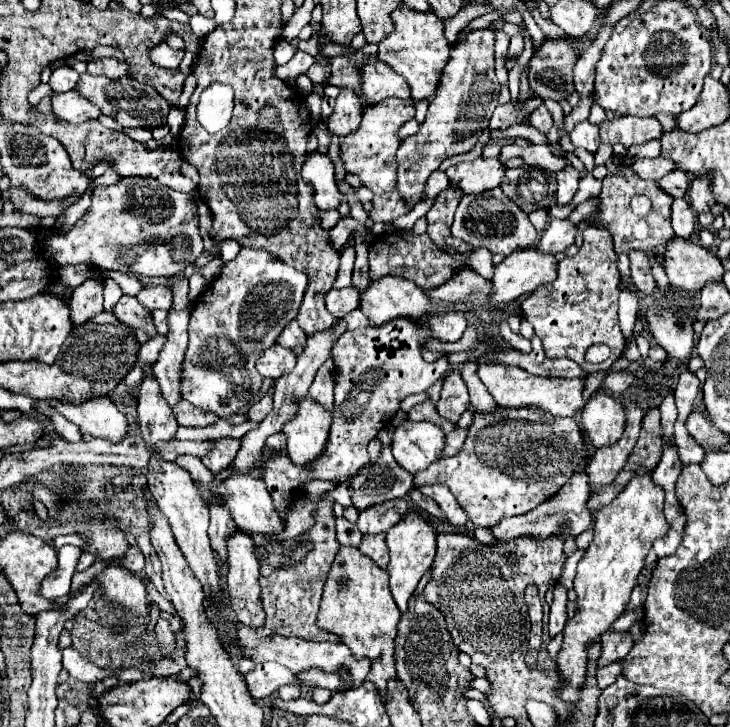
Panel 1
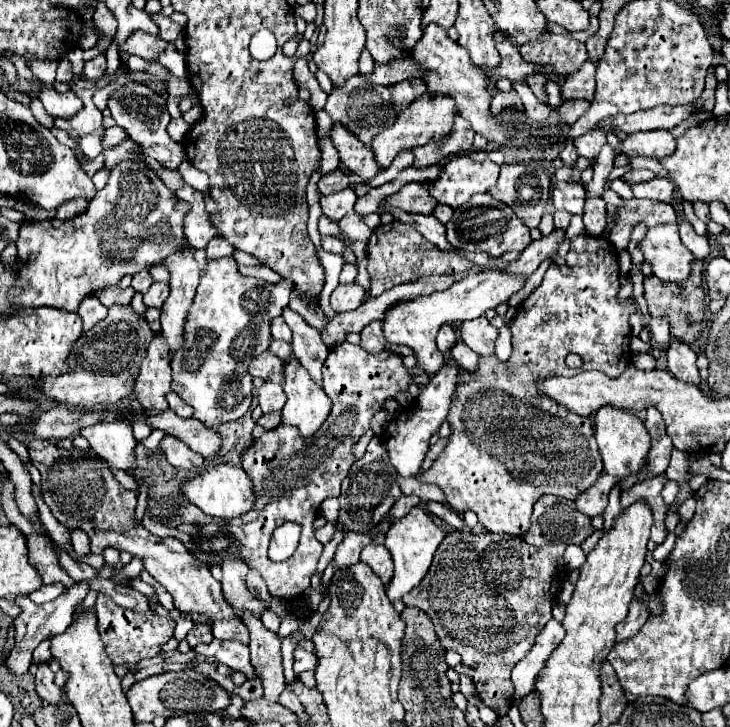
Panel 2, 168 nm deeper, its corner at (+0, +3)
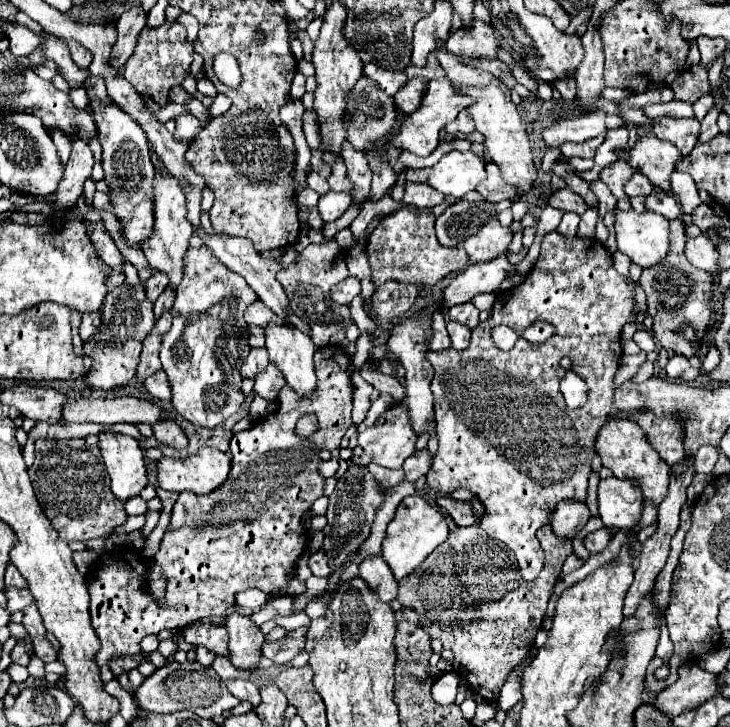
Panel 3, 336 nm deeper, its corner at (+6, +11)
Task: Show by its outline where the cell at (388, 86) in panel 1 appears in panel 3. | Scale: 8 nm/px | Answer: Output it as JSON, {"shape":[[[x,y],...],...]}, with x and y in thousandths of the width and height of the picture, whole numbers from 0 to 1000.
{"shape":[[[564,106],[556,120],[551,120],[542,131],[540,131],[540,142],[545,150],[551,150],[553,155],[567,155],[567,150],[573,150],[573,144],[578,142],[578,128],[584,128],[584,117],[586,109],[581,106]]]}

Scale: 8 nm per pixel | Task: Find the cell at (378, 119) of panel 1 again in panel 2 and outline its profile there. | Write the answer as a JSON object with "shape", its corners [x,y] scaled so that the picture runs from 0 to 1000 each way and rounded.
{"shape":[[[586,131],[573,133],[570,139],[564,139],[564,144],[559,144],[559,150],[545,153],[545,158],[542,158],[542,164],[540,164],[537,172],[526,175],[512,188],[510,208],[512,208],[512,216],[515,216],[518,230],[521,232],[532,232],[534,224],[537,224],[537,219],[545,213],[548,205],[564,205],[570,199],[586,197],[589,191],[603,191],[605,186],[611,186],[619,177],[622,158],[625,158],[625,144],[611,131],[597,131],[595,139]]]}

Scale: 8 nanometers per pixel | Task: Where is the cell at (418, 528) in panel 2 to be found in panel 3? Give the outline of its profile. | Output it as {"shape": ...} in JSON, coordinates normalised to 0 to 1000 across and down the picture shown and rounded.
{"shape":[[[575,681],[556,684],[551,689],[551,695],[545,697],[542,711],[532,722],[529,739],[523,747],[523,766],[529,769],[532,780],[537,783],[542,799],[548,799],[559,788],[564,788],[603,747],[608,747],[614,741],[614,733],[616,733],[614,717],[600,697],[589,695]]]}

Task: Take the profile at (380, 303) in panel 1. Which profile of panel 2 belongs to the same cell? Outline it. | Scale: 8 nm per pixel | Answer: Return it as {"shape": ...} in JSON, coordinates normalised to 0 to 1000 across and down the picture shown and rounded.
{"shape":[[[668,367],[655,376],[636,376],[616,398],[597,400],[586,409],[573,409],[573,414],[553,414],[553,420],[537,420],[523,442],[526,466],[532,472],[551,472],[567,480],[573,491],[573,505],[595,516],[608,502],[608,488],[597,477],[597,458],[614,442],[644,442],[663,433],[668,425],[679,425],[685,417],[693,417],[704,403],[721,392],[723,381],[696,376],[682,367]]]}

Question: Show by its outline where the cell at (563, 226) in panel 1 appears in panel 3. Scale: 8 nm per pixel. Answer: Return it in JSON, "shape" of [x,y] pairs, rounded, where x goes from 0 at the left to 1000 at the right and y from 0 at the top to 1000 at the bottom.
{"shape":[[[693,351],[679,354],[677,359],[666,359],[660,365],[641,365],[638,373],[627,376],[608,398],[608,420],[622,422],[627,417],[647,414],[647,409],[655,403],[679,403],[696,370],[704,370],[704,365],[696,362]]]}

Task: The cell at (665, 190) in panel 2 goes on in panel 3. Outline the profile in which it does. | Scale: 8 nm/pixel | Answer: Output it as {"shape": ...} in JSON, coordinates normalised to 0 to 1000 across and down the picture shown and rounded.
{"shape":[[[868,238],[863,243],[863,249],[855,254],[855,265],[860,271],[871,271],[871,268],[890,268],[896,263],[896,257],[890,254],[890,249],[885,249],[885,243],[879,243],[879,238]]]}

